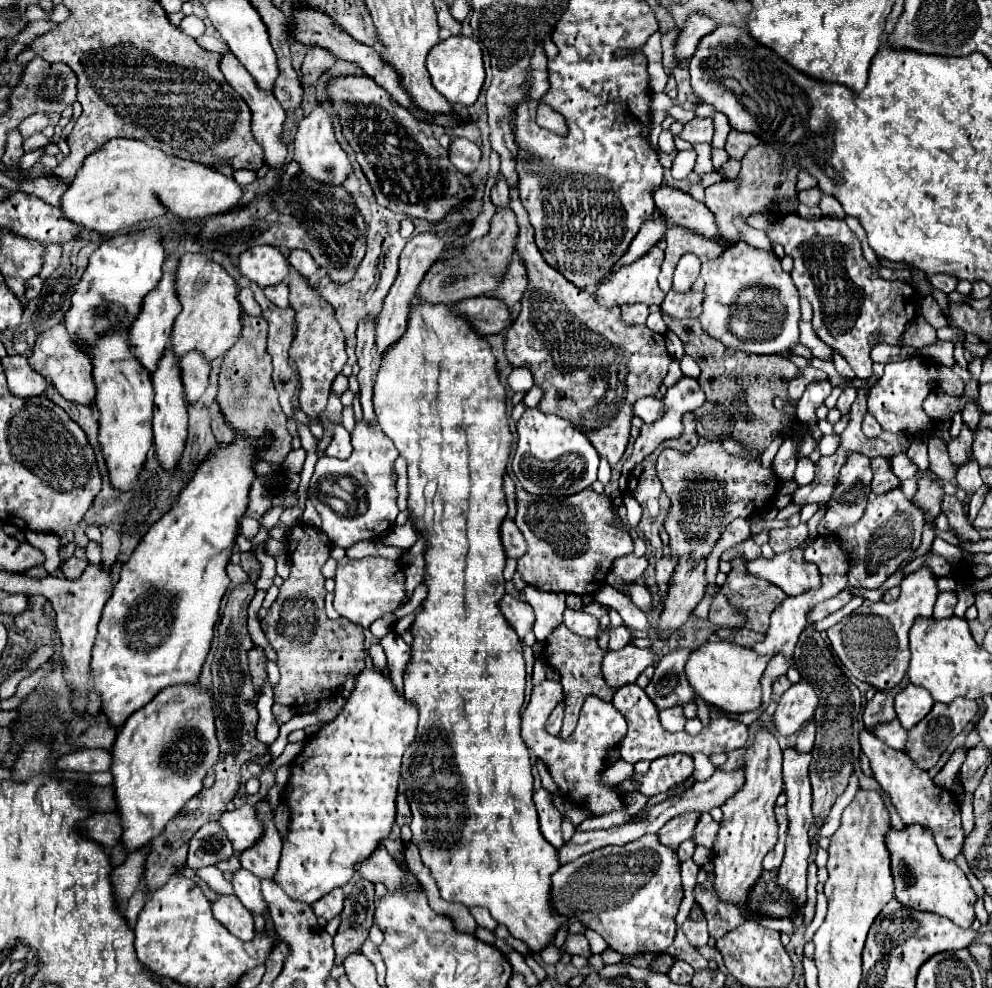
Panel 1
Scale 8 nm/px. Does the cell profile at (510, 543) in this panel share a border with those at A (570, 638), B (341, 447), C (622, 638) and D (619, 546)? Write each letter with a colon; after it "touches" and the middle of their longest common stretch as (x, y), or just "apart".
A: apart
B: apart
C: apart
D: touches (523, 538)

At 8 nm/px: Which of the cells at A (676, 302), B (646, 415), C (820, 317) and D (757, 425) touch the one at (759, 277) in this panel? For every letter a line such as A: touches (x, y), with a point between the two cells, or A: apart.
A: touches (702, 304)
B: apart
C: touches (795, 285)
D: touches (743, 349)

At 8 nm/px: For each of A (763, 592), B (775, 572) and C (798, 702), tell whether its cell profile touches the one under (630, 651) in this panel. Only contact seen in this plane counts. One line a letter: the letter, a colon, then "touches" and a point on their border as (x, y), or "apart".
A: apart
B: apart
C: apart

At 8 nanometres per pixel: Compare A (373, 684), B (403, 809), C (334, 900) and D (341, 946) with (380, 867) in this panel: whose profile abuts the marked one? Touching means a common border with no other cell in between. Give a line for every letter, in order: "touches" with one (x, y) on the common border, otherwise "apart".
A: touches (366, 857)
B: apart
C: apart
D: touches (367, 880)

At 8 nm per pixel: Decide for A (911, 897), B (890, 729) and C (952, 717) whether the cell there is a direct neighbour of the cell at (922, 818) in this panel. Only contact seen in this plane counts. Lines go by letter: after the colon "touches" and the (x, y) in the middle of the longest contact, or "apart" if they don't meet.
A: touches (932, 839)
B: touches (883, 741)
C: touches (914, 763)

